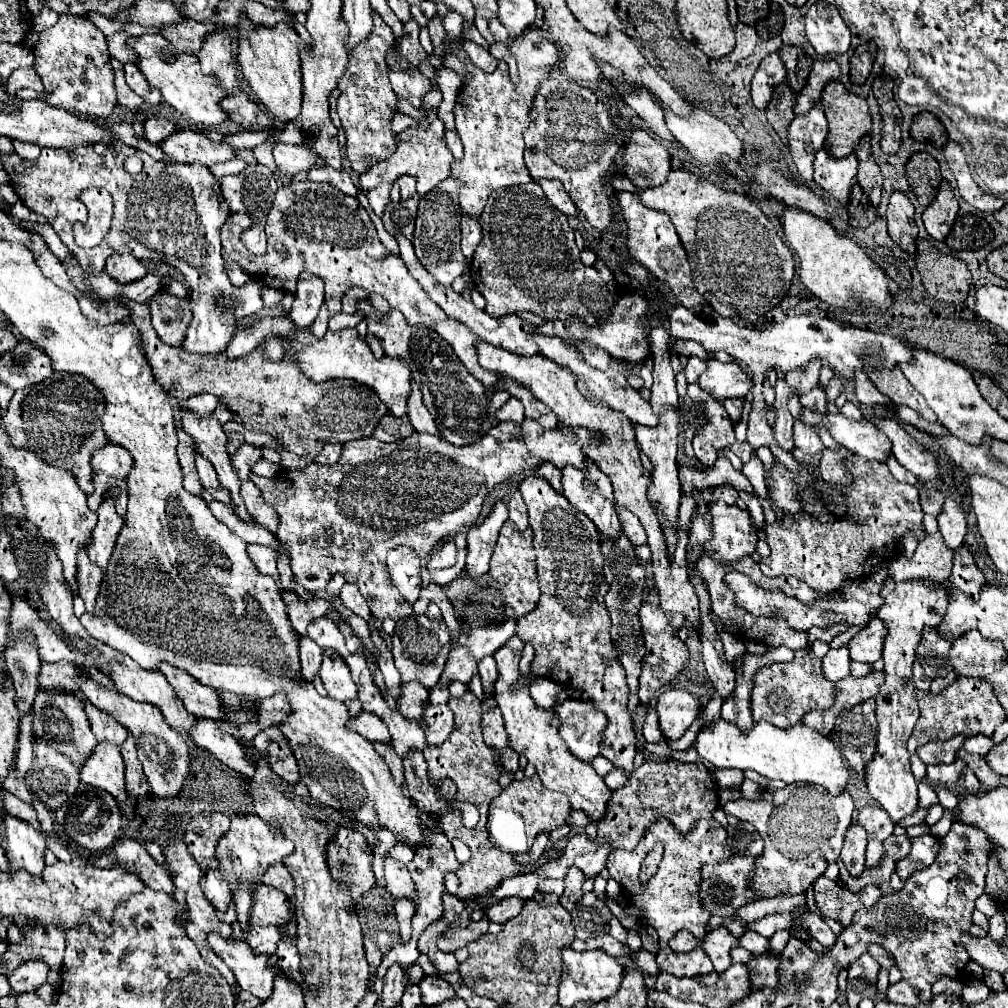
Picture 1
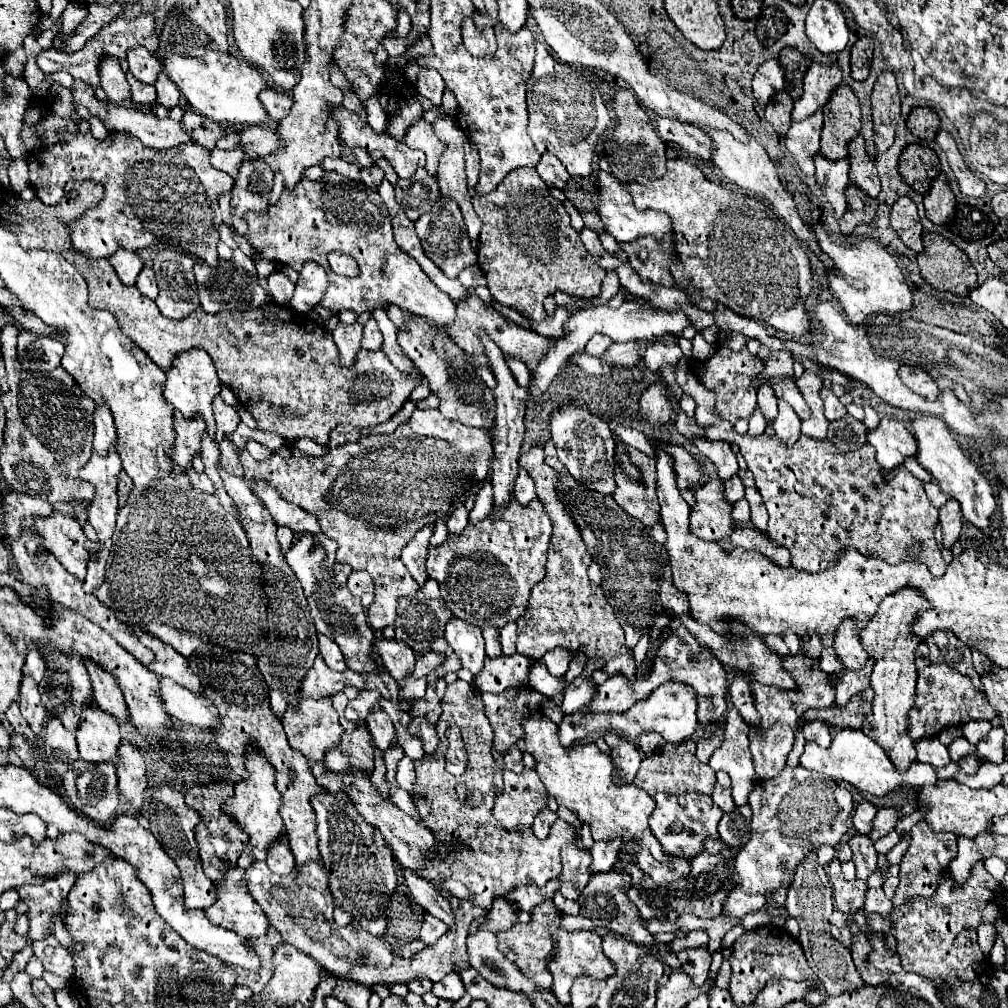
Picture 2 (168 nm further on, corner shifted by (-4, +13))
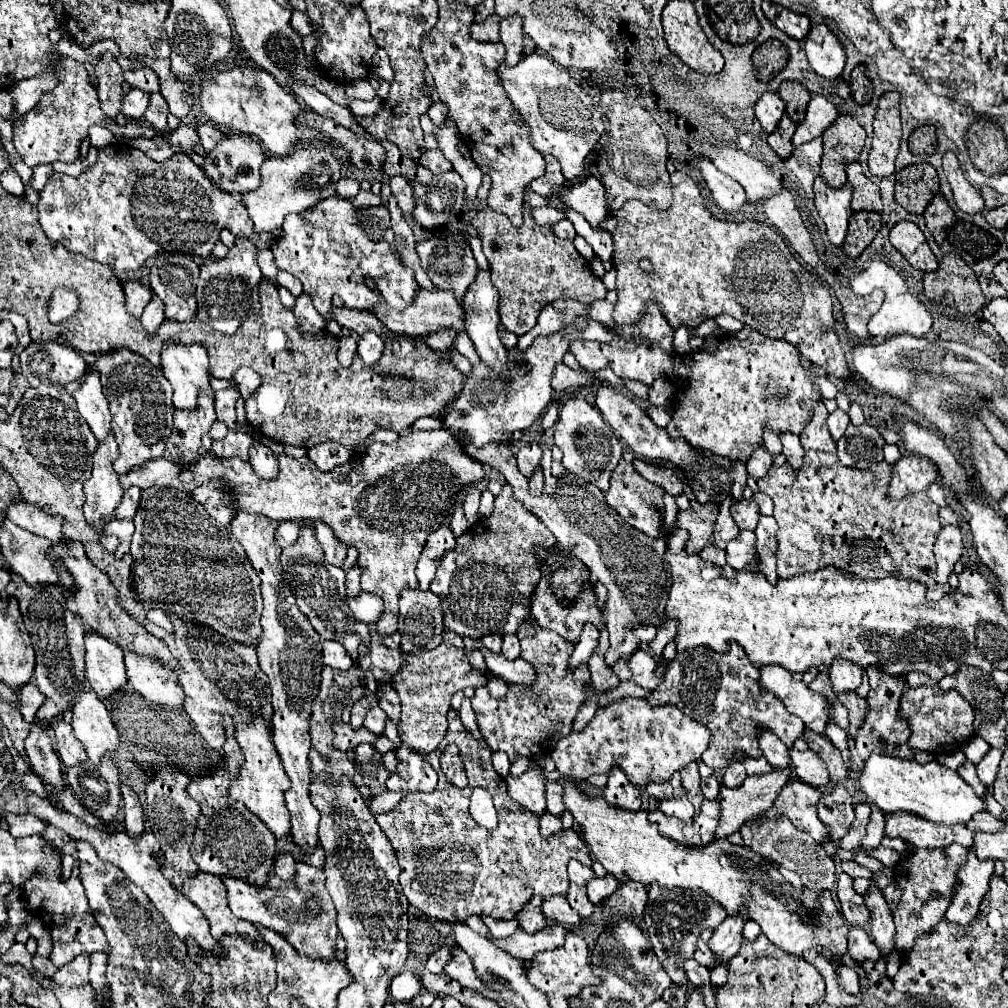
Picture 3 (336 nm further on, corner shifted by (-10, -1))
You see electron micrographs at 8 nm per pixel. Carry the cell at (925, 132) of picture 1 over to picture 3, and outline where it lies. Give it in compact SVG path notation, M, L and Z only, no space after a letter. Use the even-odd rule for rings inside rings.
M924 125L924 127L918 127L910 133L910 139L908 139L908 147L912 153L916 155L932 155L938 147L938 141L936 141L936 127L934 125Z

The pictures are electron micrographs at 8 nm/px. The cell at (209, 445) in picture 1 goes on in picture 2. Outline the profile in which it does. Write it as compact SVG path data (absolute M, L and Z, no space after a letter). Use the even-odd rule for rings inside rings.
M200 347L188 349L188 351L176 355L176 359L172 361L166 375L168 375L166 387L164 387L166 401L172 403L186 419L192 419L196 413L202 413L206 427L208 427L208 435L214 439L216 423L214 423L214 415L212 415L212 399L220 393L220 379L216 375L216 369L214 369L210 355Z

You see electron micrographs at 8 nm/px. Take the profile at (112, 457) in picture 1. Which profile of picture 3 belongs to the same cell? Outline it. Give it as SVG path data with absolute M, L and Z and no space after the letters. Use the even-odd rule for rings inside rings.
M90 373L84 379L84 383L74 391L74 399L76 399L80 415L86 419L92 433L102 443L106 439L106 435L112 433L112 427L110 427L112 417L110 417L108 401L102 393L98 373Z

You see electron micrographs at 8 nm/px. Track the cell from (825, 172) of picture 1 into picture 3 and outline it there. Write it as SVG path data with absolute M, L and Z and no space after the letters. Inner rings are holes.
M816 177L816 181L814 181L814 205L826 223L830 241L836 247L840 247L844 243L844 237L846 237L848 217L852 213L850 197L852 197L850 183L846 183L840 189L832 189L824 183L822 177Z

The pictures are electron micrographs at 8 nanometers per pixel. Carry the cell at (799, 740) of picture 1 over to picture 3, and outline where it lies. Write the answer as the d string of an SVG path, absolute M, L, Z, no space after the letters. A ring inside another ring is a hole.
M870 755L864 769L858 771L858 787L866 795L870 805L876 805L882 813L910 811L936 823L956 825L968 823L974 813L984 811L986 805L974 795L972 787L962 781L956 771L938 765L936 761L920 765L918 761L904 761L888 755Z

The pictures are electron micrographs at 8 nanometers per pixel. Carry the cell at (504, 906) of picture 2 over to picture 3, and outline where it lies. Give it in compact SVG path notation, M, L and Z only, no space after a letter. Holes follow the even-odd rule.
M538 897L530 899L522 911L516 913L516 921L518 921L518 927L526 933L536 933L538 929L542 929L546 925L546 919L542 915L542 909L540 909L542 901Z

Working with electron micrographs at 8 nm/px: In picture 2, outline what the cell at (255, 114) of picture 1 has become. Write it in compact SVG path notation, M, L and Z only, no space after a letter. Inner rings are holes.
M266 89L260 93L260 101L268 109L268 115L272 121L280 121L290 113L292 107L292 95L276 91L276 89Z

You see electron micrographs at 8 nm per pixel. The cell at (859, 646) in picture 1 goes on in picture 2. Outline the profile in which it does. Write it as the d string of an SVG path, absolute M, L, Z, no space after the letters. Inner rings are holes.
M844 621L836 635L834 635L834 651L836 651L836 659L844 665L846 671L856 671L862 669L868 661L868 653L862 649L860 637L856 635L854 629L854 621Z

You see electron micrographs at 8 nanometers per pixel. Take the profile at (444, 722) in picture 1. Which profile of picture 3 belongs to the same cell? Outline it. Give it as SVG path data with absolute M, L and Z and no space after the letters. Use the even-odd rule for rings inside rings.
M402 745L396 749L396 771L386 781L386 787L390 791L432 791L438 783L438 773L430 763L426 763L426 757L414 749L408 749Z

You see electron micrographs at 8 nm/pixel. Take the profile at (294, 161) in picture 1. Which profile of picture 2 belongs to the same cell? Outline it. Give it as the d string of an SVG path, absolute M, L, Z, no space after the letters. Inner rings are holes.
M258 125L244 127L238 131L236 147L244 151L244 161L258 161L278 149L278 137L272 129L264 129Z

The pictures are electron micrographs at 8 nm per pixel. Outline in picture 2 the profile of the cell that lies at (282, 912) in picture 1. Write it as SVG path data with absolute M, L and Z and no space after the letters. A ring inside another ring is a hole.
M232 867L216 885L216 903L204 909L208 921L232 929L242 937L262 937L268 931L268 919L260 905L248 893L244 869Z

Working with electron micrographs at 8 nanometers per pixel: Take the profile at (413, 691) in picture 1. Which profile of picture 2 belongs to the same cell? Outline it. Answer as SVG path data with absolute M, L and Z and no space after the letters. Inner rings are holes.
M376 639L376 645L372 647L372 657L376 657L376 663L384 665L394 679L404 679L412 669L416 655L404 641L396 639Z

